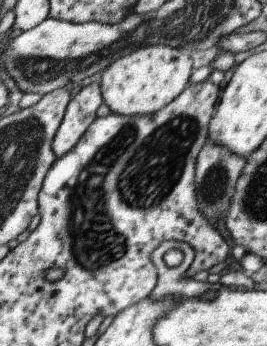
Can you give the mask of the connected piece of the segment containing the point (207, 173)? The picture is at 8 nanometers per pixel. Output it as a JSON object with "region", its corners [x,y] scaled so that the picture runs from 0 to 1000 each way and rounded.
{"region":[[[779,402],[757,425],[730,486],[734,572],[742,572],[749,618],[764,618],[764,630],[779,642],[801,645],[824,624],[846,624],[869,584],[869,566],[884,555],[884,526],[891,526],[891,514],[906,503],[918,468],[921,457],[861,445],[839,422],[801,416],[794,405]]]}

